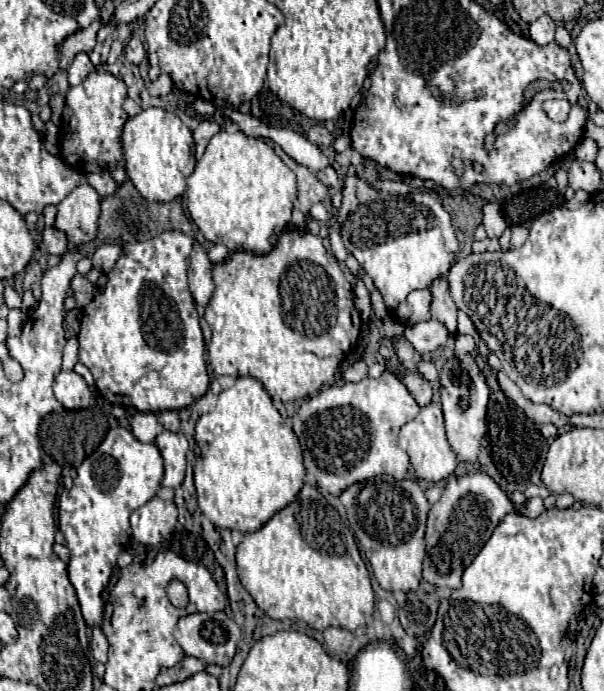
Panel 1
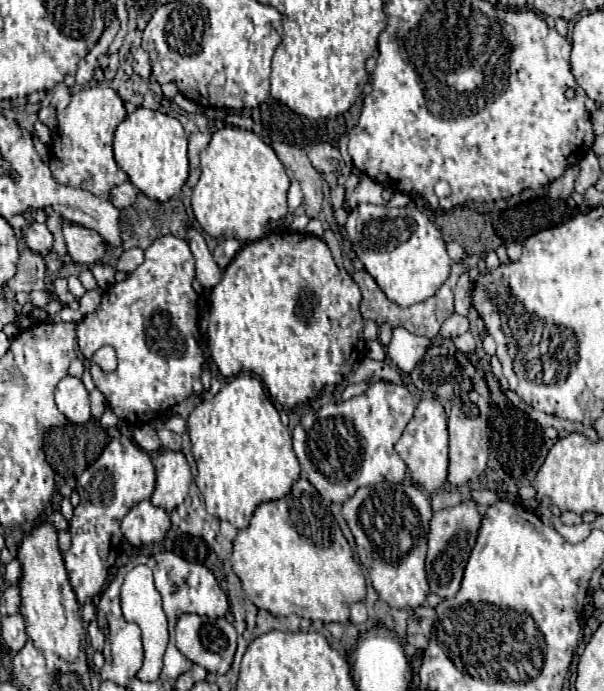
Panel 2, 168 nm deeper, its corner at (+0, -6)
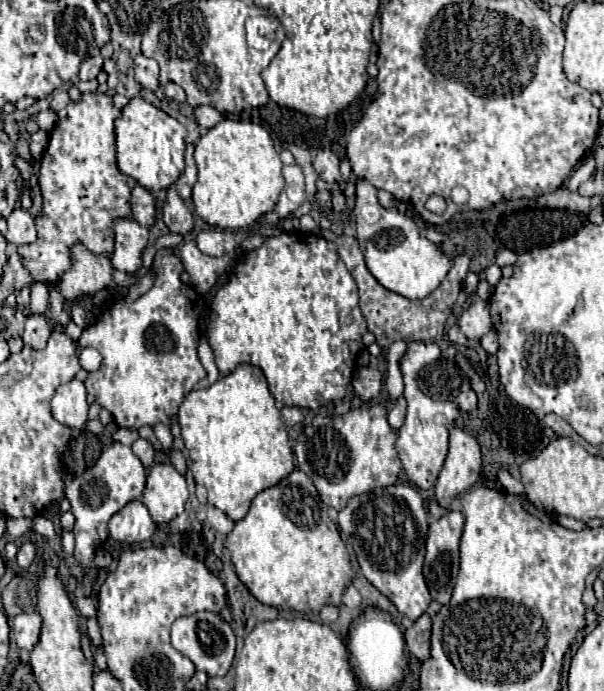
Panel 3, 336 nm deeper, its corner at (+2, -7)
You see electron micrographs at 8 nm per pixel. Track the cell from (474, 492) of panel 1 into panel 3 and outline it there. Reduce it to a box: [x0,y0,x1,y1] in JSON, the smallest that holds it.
[424,510,464,604]

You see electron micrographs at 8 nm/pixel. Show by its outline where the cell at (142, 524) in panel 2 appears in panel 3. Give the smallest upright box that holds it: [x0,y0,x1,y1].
[108,500,156,544]

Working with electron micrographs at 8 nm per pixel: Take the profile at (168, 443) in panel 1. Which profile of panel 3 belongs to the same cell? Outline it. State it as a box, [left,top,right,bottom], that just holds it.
[142,462,186,524]

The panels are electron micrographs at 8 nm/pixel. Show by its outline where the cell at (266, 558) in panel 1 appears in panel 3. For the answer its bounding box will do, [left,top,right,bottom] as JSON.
[226,470,354,614]

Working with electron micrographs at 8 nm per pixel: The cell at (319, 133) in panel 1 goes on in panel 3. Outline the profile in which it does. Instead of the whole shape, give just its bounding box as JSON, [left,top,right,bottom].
[312,148,340,184]

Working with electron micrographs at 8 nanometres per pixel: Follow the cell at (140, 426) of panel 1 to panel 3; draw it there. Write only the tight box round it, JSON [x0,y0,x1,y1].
[132,438,154,468]

